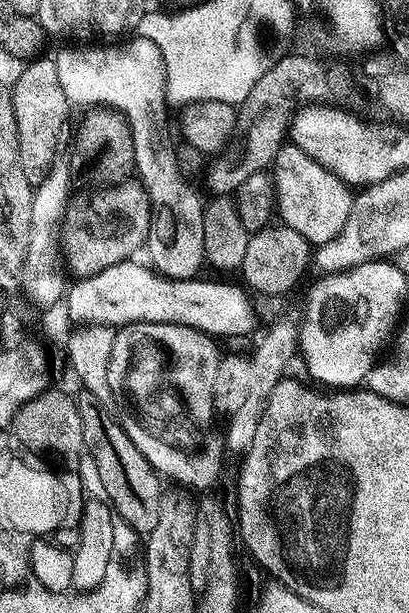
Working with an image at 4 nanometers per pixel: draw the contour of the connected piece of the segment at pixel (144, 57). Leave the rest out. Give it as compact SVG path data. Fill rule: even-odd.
M138 36L132 37L133 40L125 42L123 44L115 44L113 46L95 46L99 44L81 44L79 48L65 48L54 55L54 62L57 68L57 80L59 80L59 86L64 92L68 103L75 106L83 106L82 108L95 108L102 106L108 109L113 109L120 112L124 116L124 121L130 128L130 135L133 136L133 152L135 153L135 169L134 173L137 175L138 185L143 187L144 193L147 194L147 203L151 206L151 219L149 220L149 228L147 229L147 244L145 247L145 255L147 254L146 261L150 263L152 267L159 274L166 278L174 279L194 279L199 268L203 268L205 259L203 257L203 208L205 205L204 199L199 199L199 194L195 190L191 190L192 183L181 176L181 172L177 168L177 160L175 159L174 153L168 152L166 154L163 151L163 142L159 139L159 126L158 122L163 118L163 112L161 107L166 107L166 70L163 69L163 57L160 55L160 50L156 45L152 44L147 38L140 38Z

